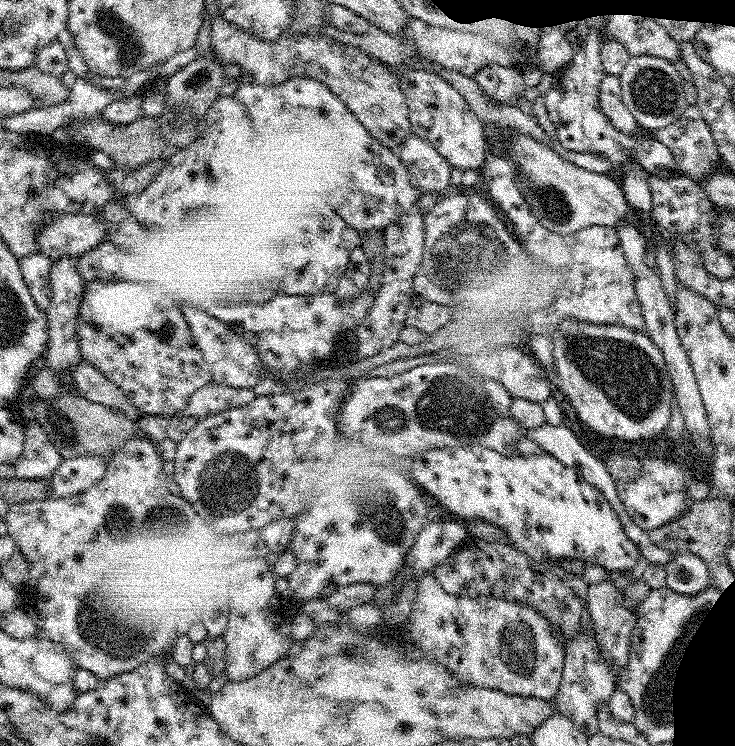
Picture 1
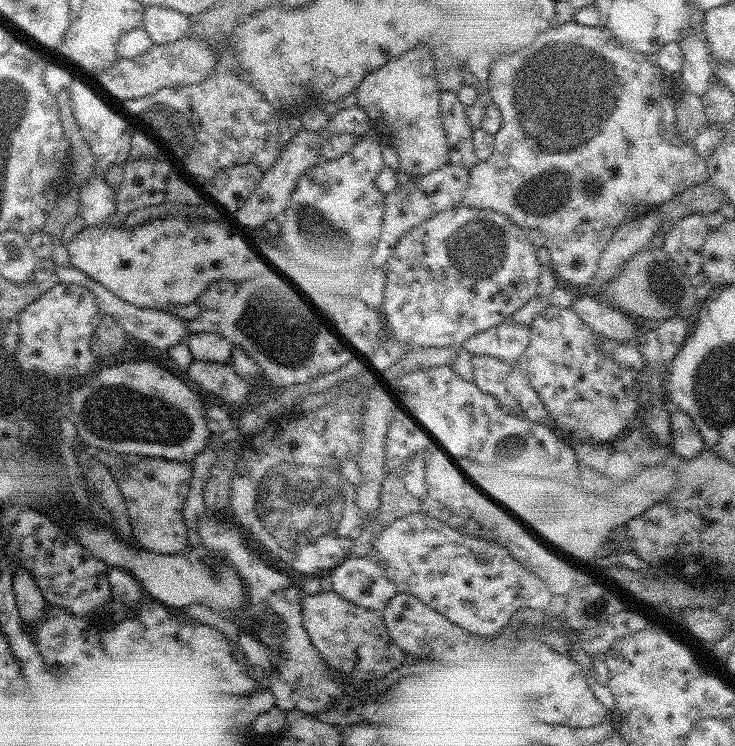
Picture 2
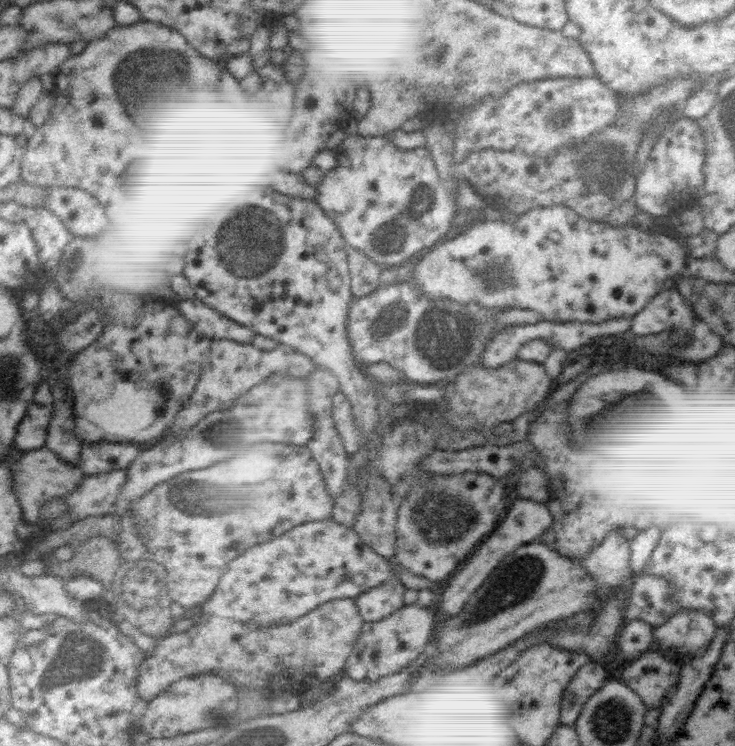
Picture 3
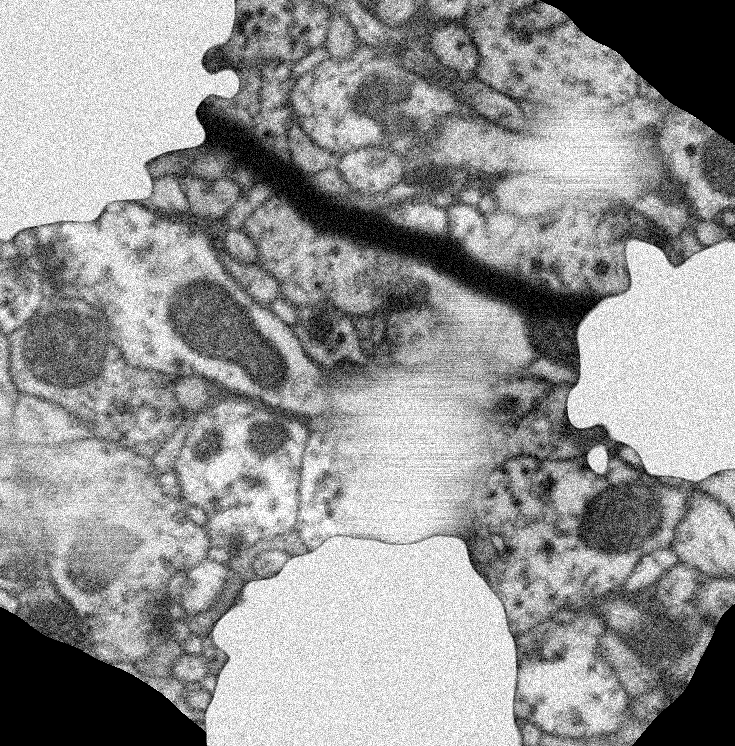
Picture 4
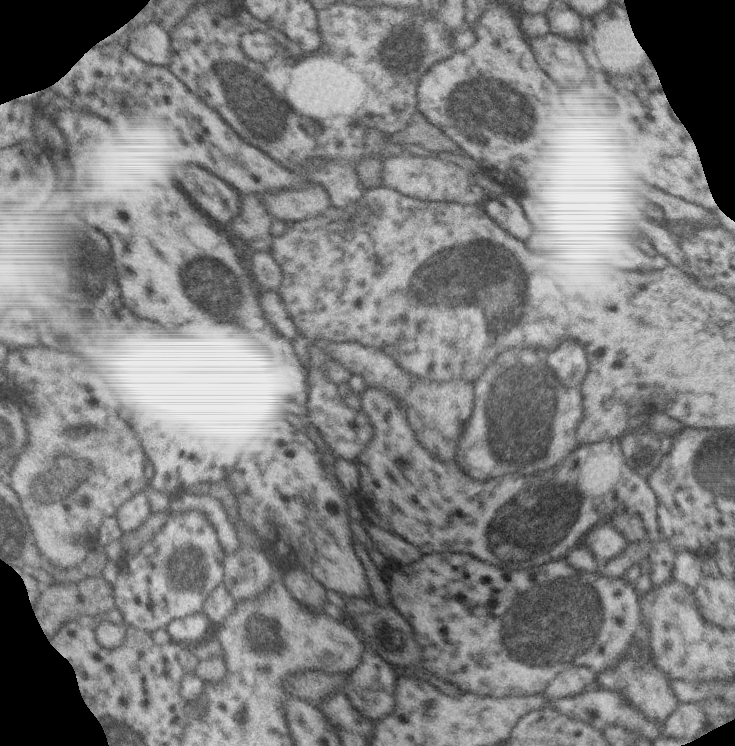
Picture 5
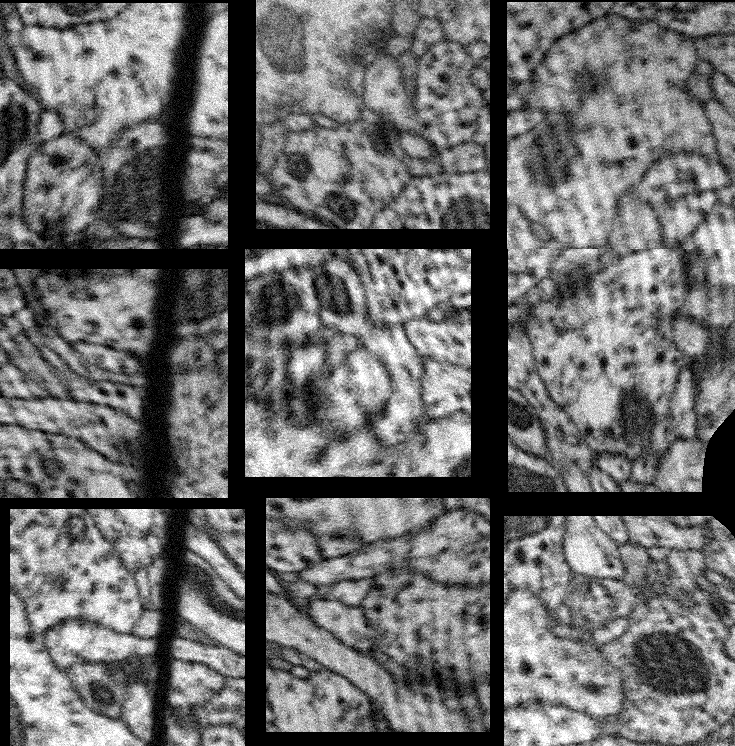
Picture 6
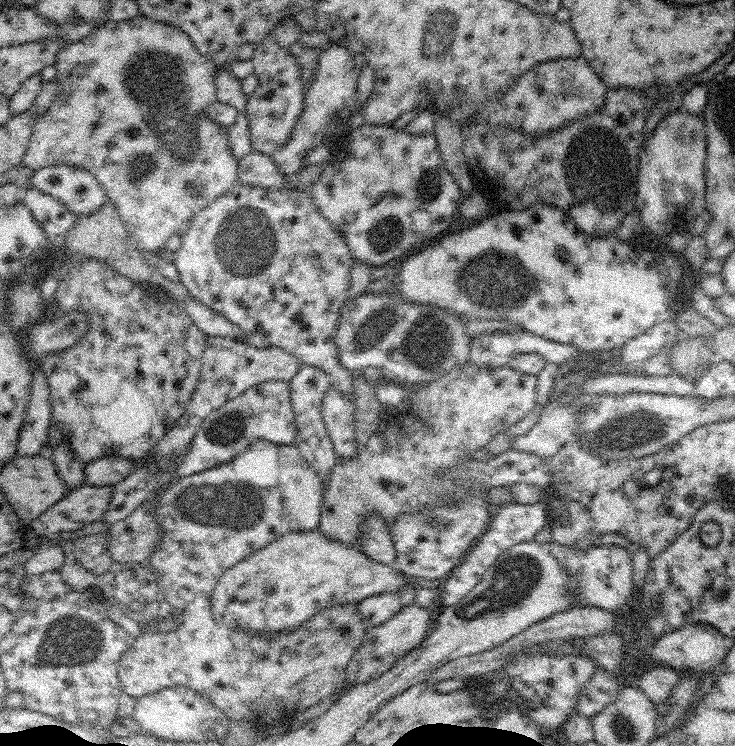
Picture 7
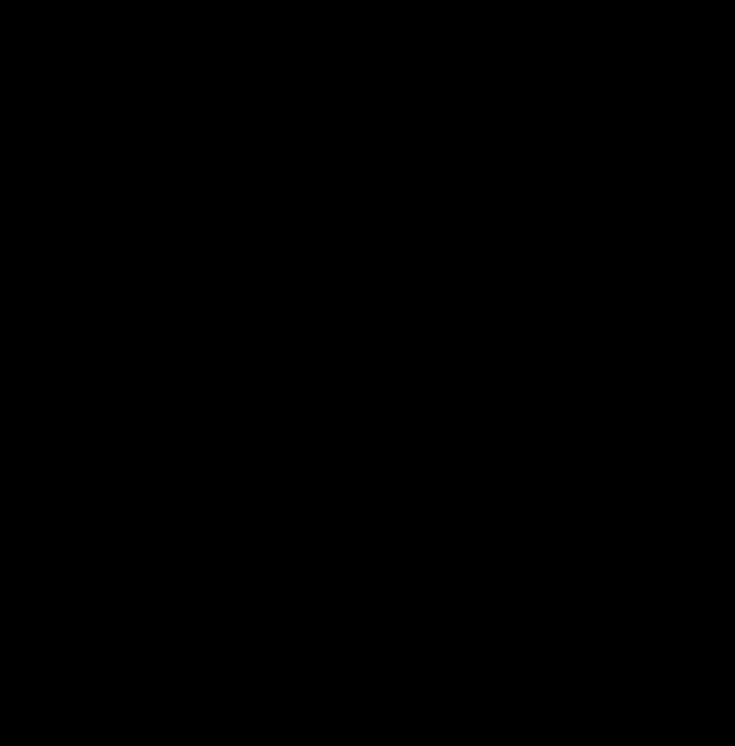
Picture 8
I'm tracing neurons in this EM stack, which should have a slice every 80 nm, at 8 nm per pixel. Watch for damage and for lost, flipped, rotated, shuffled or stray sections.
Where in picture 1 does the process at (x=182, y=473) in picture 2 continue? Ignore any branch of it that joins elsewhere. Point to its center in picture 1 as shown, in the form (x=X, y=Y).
(x=598, y=286)

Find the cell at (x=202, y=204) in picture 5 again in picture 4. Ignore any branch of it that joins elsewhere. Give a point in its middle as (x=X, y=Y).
(x=165, y=193)

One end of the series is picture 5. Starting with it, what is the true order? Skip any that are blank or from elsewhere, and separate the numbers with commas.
5, 4, 6, 7, 3, 1, 2

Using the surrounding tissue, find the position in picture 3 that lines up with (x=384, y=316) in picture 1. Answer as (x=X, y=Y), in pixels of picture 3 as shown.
(x=368, y=434)

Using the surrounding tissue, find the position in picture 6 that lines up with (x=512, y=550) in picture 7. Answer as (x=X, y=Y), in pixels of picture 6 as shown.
(x=193, y=557)

